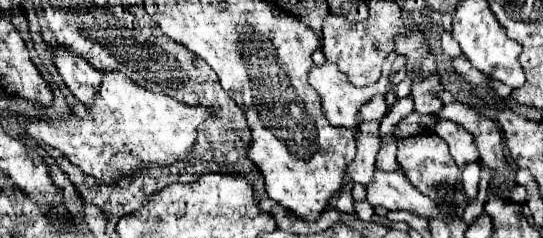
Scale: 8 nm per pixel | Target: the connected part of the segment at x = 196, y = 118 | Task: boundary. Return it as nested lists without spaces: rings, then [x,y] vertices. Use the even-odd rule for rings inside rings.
[[[104,74],[102,80],[102,94],[94,102],[94,106],[88,110],[88,114],[82,118],[78,114],[72,114],[66,124],[44,120],[24,120],[18,118],[20,124],[26,124],[26,132],[34,136],[36,140],[44,142],[50,148],[60,150],[74,166],[78,166],[84,174],[94,176],[96,180],[104,184],[118,184],[120,174],[136,172],[144,166],[172,166],[176,162],[182,162],[194,150],[194,142],[198,138],[198,126],[204,124],[208,118],[212,118],[212,112],[206,106],[186,106],[182,102],[176,102],[170,96],[164,94],[152,94],[150,90],[144,90],[142,86],[134,84],[130,78],[124,78],[120,74]]]

